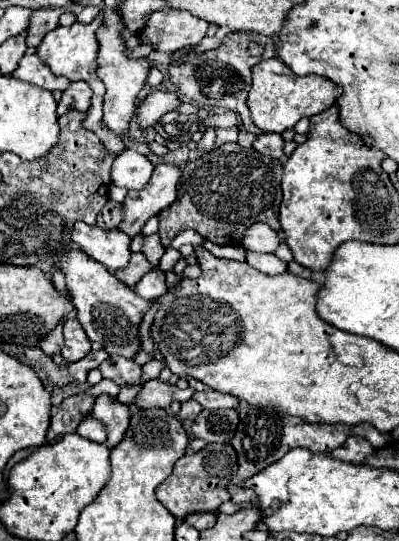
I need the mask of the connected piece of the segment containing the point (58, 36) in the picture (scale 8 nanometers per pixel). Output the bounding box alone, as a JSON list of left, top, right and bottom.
[36,17,124,155]

